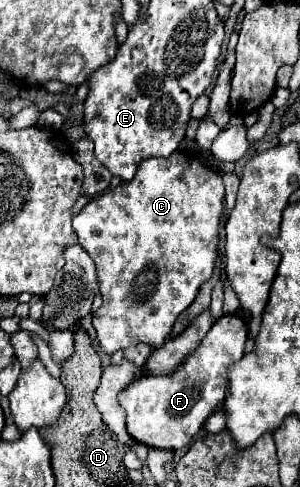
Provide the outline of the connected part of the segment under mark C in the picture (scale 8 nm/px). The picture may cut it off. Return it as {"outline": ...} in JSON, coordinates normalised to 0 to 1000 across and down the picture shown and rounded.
{"outline":[[[583,310],[557,326],[477,326],[437,372],[403,372],[390,384],[310,405],[270,437],[243,446],[263,503],[317,536],[337,581],[343,626],[310,651],[330,717],[377,729],[450,704],[490,704],[510,717],[550,704],[597,643],[643,622],[663,589],[710,565],[743,429],[750,388],[737,359],[690,347],[670,331],[643,331],[623,314]]]}

